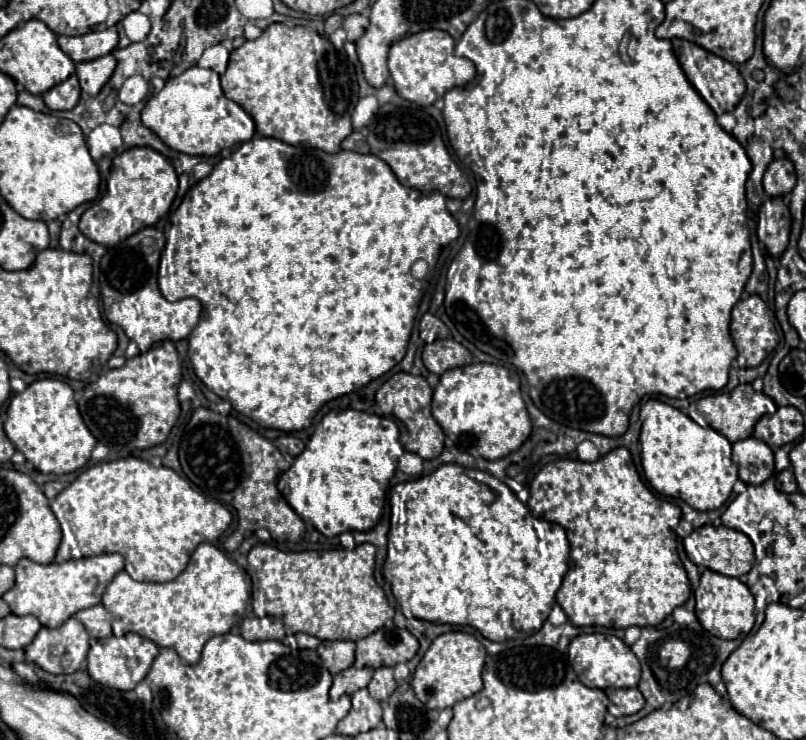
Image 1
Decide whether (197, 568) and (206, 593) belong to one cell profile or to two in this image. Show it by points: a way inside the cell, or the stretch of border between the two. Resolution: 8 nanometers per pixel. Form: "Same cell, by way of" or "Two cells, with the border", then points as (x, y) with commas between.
Same cell, by way of (191, 586), (204, 596)

